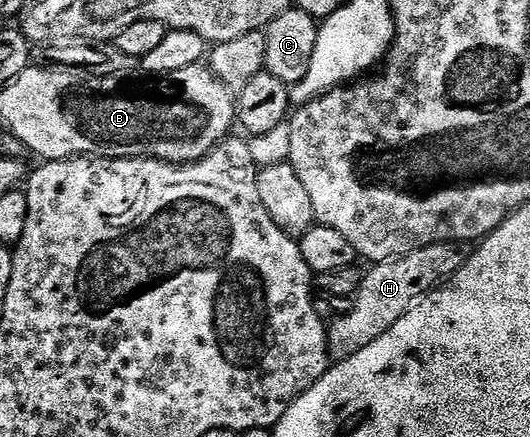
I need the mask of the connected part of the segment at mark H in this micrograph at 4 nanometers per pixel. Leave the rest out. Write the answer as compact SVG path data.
M435 244L414 250L397 260L381 260L371 265L372 269L364 272L364 280L360 283L352 309L345 316L327 325L328 354L333 361L339 362L358 354L358 350L370 346L374 338L382 338L394 322L402 314L410 310L410 306L418 298L432 291L441 282L450 279L464 265L466 252L463 247L454 244Z

